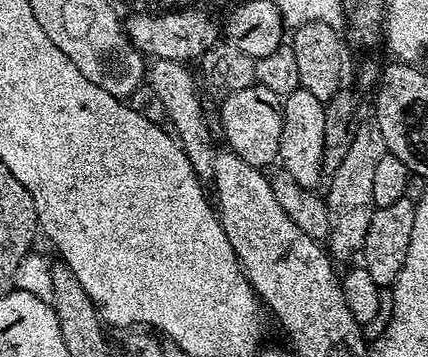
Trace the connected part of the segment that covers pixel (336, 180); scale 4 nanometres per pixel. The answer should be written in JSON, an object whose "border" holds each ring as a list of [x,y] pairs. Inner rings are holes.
{"border":[[[364,120],[355,128],[353,143],[345,154],[345,160],[341,162],[337,175],[329,179],[331,190],[325,193],[327,210],[331,216],[329,253],[332,258],[351,257],[354,253],[356,256],[362,250],[369,223],[376,210],[373,201],[373,171],[387,153],[385,135],[381,135],[381,127],[375,120]]]}

